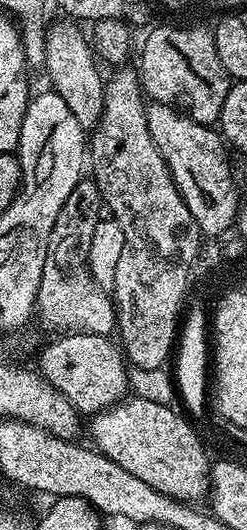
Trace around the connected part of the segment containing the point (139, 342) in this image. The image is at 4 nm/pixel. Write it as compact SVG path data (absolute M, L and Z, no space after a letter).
M122 66L105 79L103 113L92 128L87 155L102 204L123 229L126 242L111 294L117 313L115 331L121 334L120 350L134 368L162 370L175 351L179 320L187 302L185 290L191 283L192 259L203 243L203 236L155 141L151 141L145 113L147 101L138 72L131 68Z

